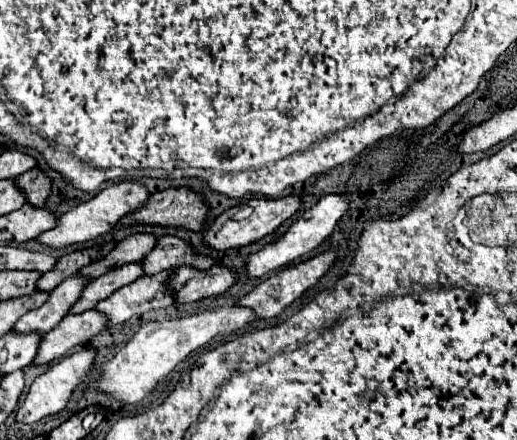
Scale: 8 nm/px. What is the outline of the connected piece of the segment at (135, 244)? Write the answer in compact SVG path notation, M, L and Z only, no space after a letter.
M132 233L124 241L120 241L106 257L82 267L80 273L88 277L100 277L106 273L106 269L114 269L132 261L142 261L146 253L154 249L156 241L158 239L152 233Z

